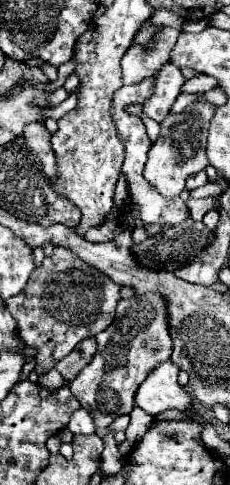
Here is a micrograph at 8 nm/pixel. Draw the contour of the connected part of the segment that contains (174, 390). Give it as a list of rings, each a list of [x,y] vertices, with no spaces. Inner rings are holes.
[[[164,361],[154,367],[154,371],[150,371],[150,375],[142,381],[136,391],[136,405],[152,417],[166,409],[190,409],[192,399],[186,389],[180,387],[178,371],[178,365],[174,365],[172,361]]]

